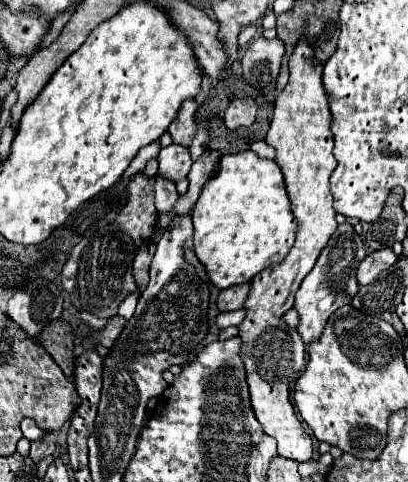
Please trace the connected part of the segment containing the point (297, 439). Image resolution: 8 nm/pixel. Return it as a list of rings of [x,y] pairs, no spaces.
[[[301,36],[289,56],[289,82],[283,92],[275,98],[275,114],[265,140],[277,150],[275,162],[279,164],[291,210],[299,224],[297,238],[287,258],[279,266],[271,266],[259,272],[251,280],[251,290],[245,300],[247,316],[239,326],[243,340],[243,360],[247,370],[247,382],[251,390],[251,404],[261,422],[265,434],[277,440],[277,452],[297,462],[309,462],[313,456],[311,436],[305,432],[295,408],[289,400],[289,388],[293,384],[291,372],[305,370],[305,346],[295,328],[289,328],[281,316],[293,308],[295,292],[303,278],[315,266],[327,240],[337,230],[333,196],[329,190],[329,176],[337,162],[333,156],[333,132],[331,132],[331,110],[323,88],[323,64],[315,58],[315,48],[307,36]]]

